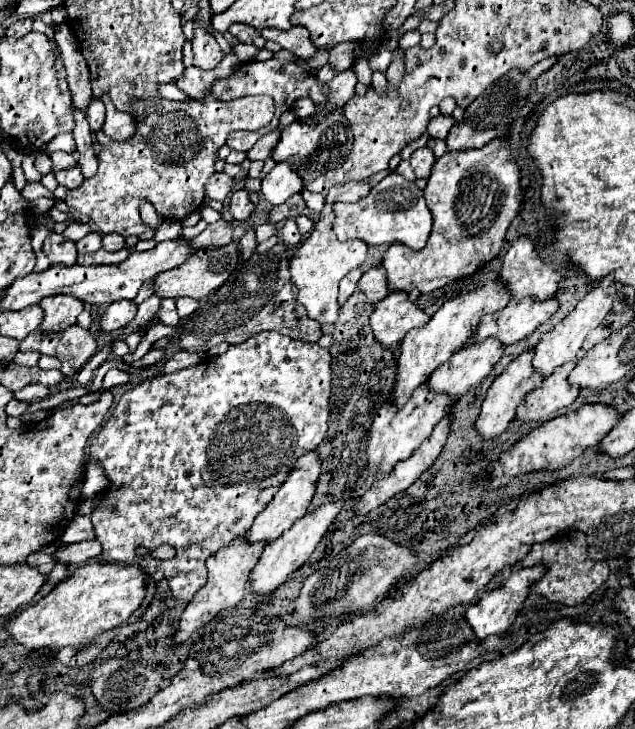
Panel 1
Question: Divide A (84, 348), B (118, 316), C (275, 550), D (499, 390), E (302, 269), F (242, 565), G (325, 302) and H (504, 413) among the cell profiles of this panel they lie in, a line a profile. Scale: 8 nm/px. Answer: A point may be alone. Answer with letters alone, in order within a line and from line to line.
A
B
C
D H
E G
F

